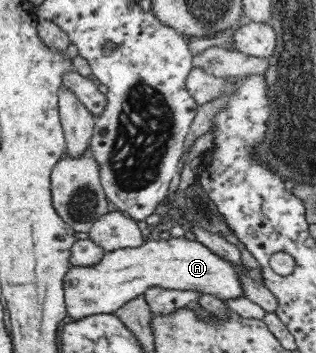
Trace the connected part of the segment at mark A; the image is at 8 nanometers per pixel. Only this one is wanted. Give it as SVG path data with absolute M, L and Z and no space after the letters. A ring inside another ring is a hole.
M187 238L144 241L141 246L105 251L103 258L93 266L70 264L64 276L66 314L74 321L92 314L111 314L126 302L153 287L181 291L199 291L222 301L244 297L239 285L239 271L219 258L199 241Z

